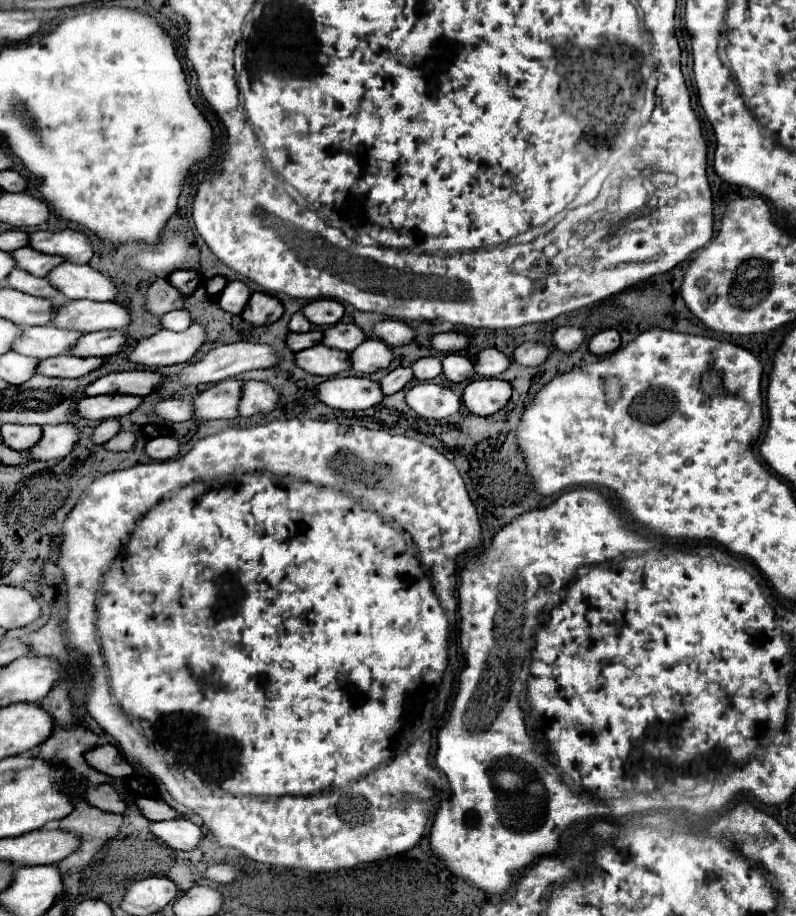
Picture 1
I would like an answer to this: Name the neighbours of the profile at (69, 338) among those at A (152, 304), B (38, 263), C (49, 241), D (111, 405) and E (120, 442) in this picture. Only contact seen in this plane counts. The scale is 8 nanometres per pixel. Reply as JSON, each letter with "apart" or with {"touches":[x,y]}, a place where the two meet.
{"A":"apart","B":"apart","C":"apart","D":"apart","E":"apart"}

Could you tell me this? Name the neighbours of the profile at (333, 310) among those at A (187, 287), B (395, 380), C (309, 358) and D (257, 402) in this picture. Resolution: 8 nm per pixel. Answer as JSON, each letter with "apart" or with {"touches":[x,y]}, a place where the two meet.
{"A":"apart","B":"apart","C":"apart","D":"apart"}

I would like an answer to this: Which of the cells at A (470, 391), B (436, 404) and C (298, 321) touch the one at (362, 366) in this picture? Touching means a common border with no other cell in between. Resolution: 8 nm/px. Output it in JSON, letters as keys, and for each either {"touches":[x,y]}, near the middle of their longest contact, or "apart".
{"A":"apart","B":"apart","C":"apart"}

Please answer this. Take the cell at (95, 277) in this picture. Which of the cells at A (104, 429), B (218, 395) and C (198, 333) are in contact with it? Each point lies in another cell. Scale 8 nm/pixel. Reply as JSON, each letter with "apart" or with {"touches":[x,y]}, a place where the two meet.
{"A":"apart","B":"apart","C":"apart"}

